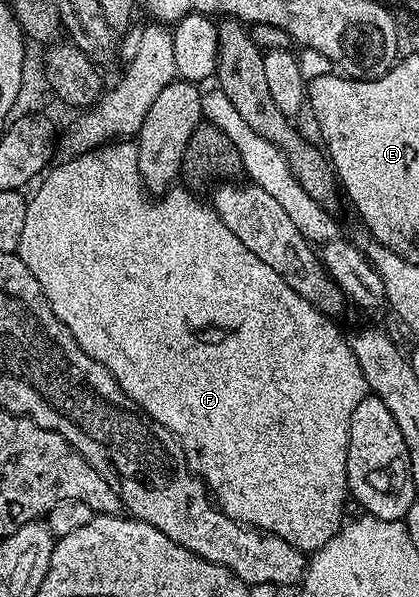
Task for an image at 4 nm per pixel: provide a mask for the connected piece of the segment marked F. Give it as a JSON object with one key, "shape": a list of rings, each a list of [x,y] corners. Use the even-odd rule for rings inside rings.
{"shape":[[[112,140],[68,162],[55,164],[41,181],[42,186],[35,191],[34,198],[31,196],[26,202],[24,231],[20,231],[16,252],[32,275],[36,275],[56,319],[60,319],[60,323],[72,331],[76,343],[80,343],[89,357],[96,359],[114,376],[118,388],[124,390],[149,417],[156,419],[156,423],[178,438],[187,470],[206,486],[217,508],[234,521],[262,529],[292,543],[292,547],[307,555],[322,549],[324,543],[337,535],[344,524],[342,512],[348,502],[346,456],[352,411],[356,411],[358,404],[368,395],[366,380],[360,371],[360,363],[356,363],[349,340],[345,336],[342,338],[341,331],[333,325],[335,322],[329,316],[288,287],[276,271],[244,247],[240,239],[224,225],[217,211],[205,200],[196,199],[189,188],[171,187],[157,199],[151,199],[146,186],[142,184],[138,146],[133,140]],[[180,199],[196,199],[193,203],[186,203],[186,207],[192,207],[198,215],[202,215],[198,227],[188,227],[188,237],[184,237],[182,243],[176,231],[176,201]]]}

